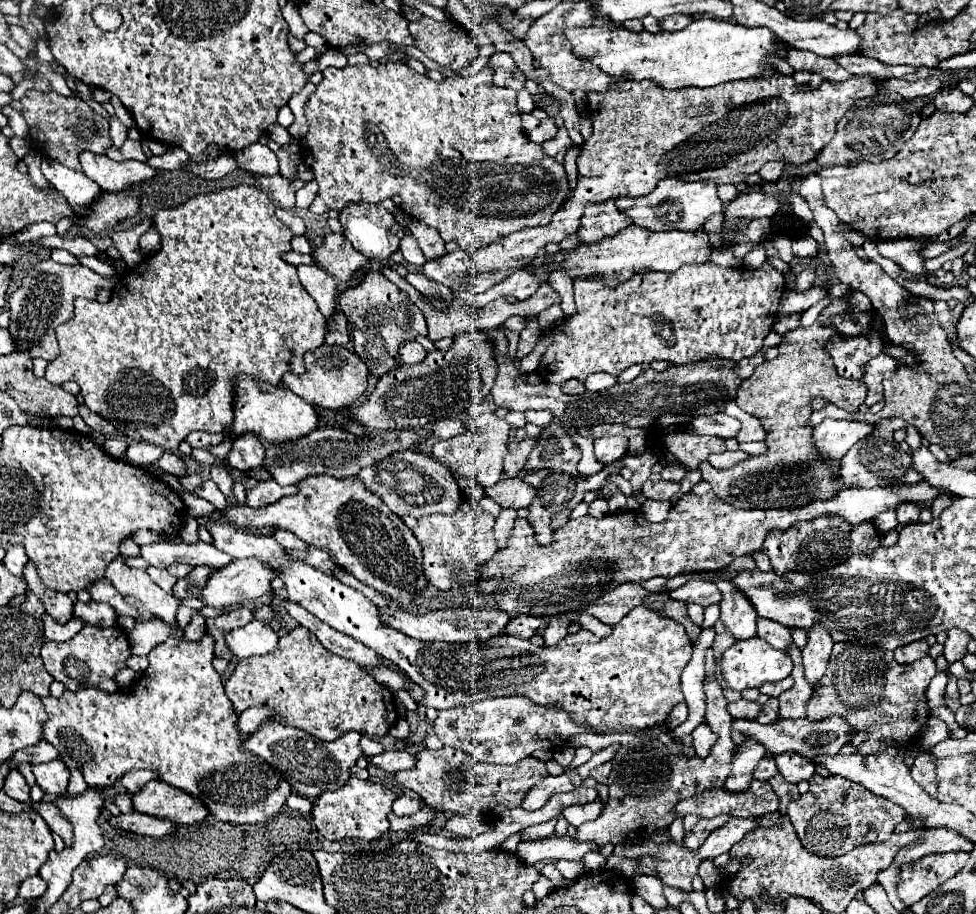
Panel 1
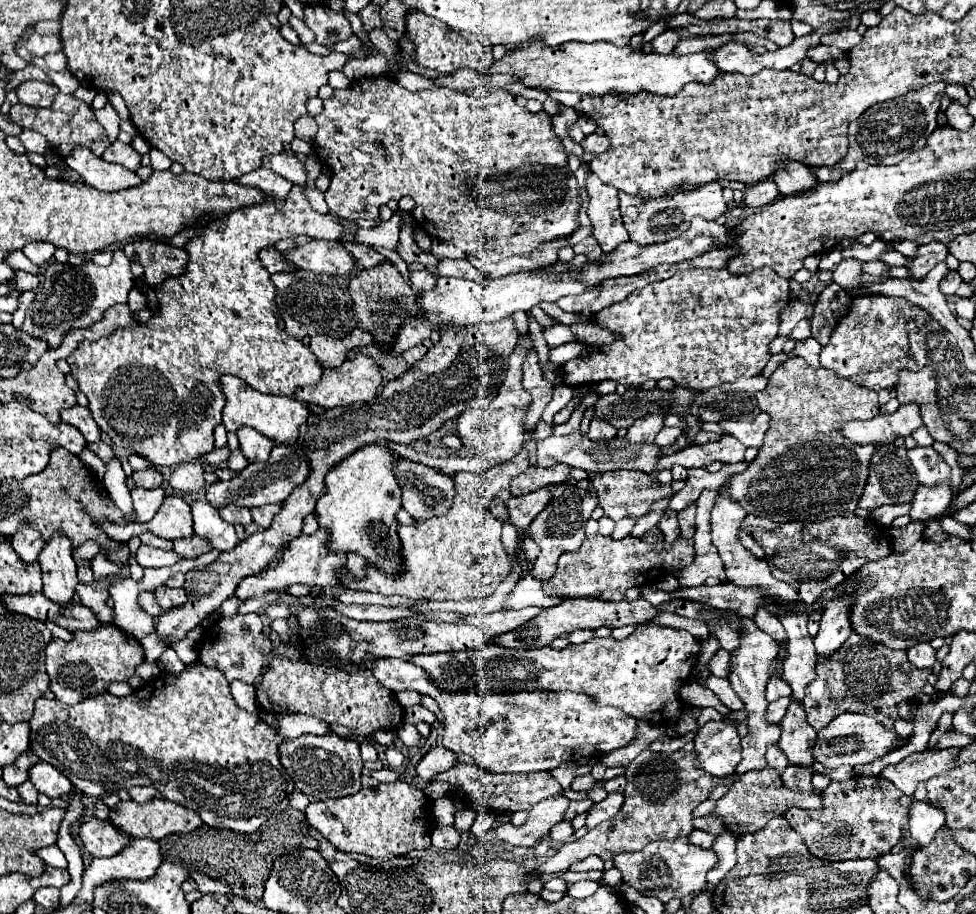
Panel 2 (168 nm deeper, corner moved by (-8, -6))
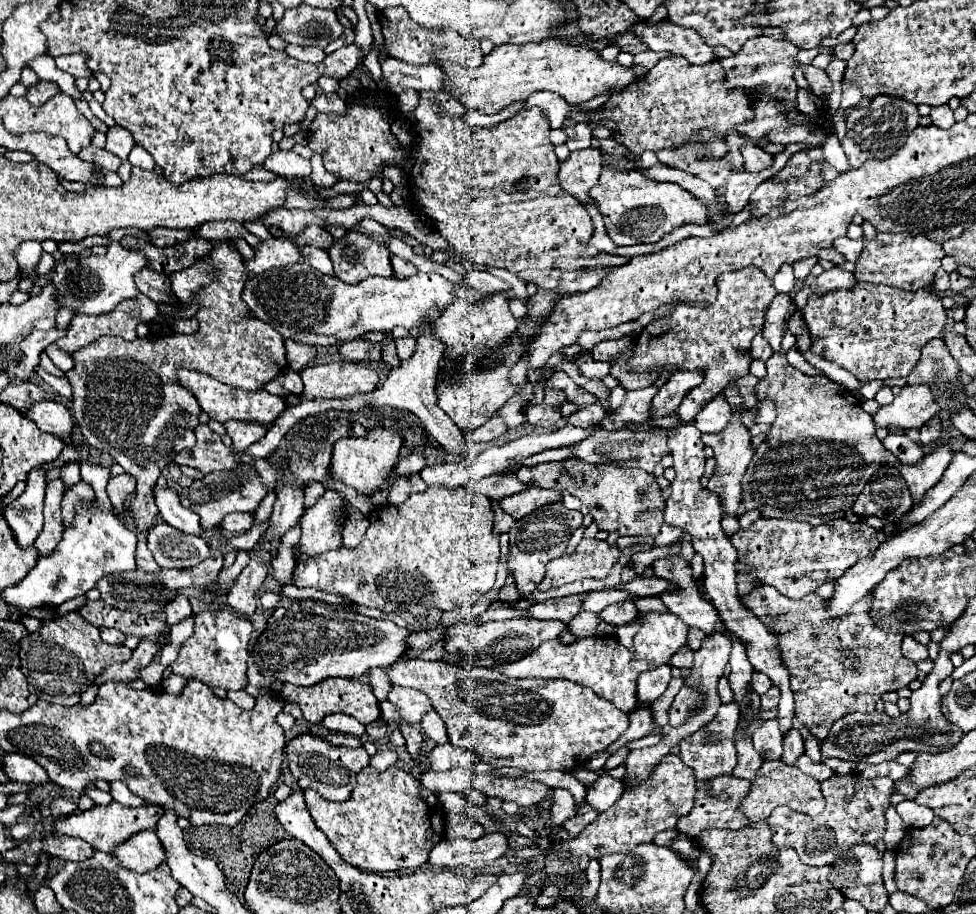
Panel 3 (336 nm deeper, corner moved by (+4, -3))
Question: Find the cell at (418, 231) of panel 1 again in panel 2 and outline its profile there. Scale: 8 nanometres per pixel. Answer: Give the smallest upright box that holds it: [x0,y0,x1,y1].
[437,257,483,279]

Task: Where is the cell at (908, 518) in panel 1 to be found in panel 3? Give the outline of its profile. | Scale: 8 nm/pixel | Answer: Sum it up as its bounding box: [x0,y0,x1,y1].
[901,444,953,502]

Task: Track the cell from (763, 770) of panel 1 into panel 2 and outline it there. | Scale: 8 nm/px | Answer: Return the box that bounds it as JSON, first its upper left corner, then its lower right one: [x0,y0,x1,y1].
[767,745,787,775]

